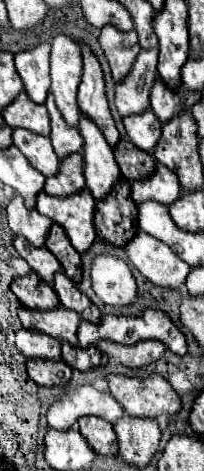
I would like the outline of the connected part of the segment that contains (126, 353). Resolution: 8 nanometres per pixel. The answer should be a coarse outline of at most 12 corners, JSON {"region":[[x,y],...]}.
{"region":[[99,340],[95,346],[127,368],[147,366],[163,354],[159,340],[133,346]]}

